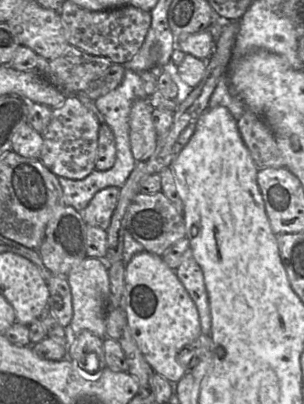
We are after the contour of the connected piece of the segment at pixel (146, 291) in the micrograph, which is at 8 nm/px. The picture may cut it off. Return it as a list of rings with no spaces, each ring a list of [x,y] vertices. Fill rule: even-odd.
[[[143,250],[135,254],[125,266],[125,312],[130,332],[153,370],[172,383],[177,383],[189,365],[186,354],[190,345],[202,333],[196,304],[179,280],[176,271],[169,268],[162,256]]]

